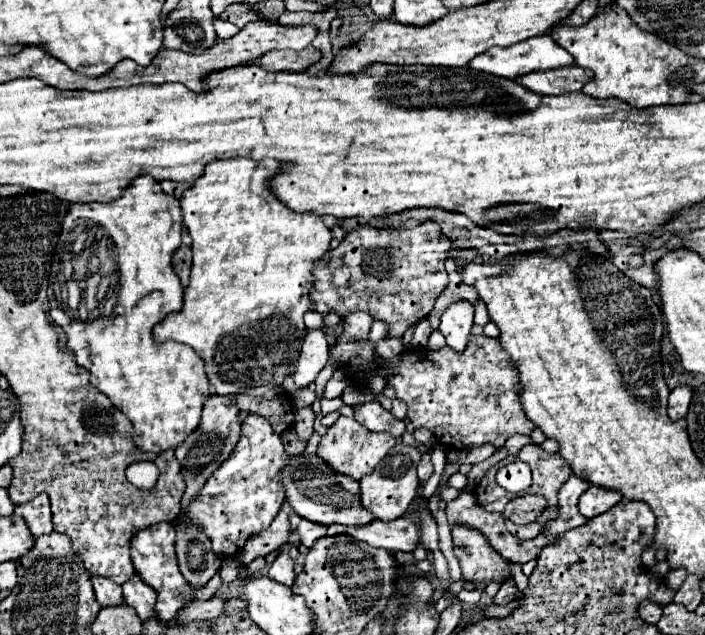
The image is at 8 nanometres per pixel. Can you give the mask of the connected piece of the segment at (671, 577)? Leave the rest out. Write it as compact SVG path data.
M679 568L678 570L669 570L665 576L665 583L669 588L677 591L686 577L687 574L683 568Z

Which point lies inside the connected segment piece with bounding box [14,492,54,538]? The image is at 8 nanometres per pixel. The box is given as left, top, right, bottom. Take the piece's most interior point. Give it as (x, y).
(36, 513)

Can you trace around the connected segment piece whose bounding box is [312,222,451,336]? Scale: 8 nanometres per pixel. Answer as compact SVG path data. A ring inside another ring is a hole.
M426 222L420 226L420 246L414 246L406 254L376 254L368 246L356 246L344 238L338 248L328 250L314 268L312 300L316 300L316 312L336 312L346 316L352 310L366 310L374 320L384 320L388 324L388 336L404 336L406 328L422 318L426 318L434 306L434 300L440 296L448 284L448 272L445 269L447 252L451 242L440 232L438 224ZM364 264L374 264L366 266ZM352 280L356 284L352 284Z

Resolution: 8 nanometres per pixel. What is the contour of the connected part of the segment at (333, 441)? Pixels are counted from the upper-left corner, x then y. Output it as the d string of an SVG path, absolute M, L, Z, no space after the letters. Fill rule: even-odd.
M340 418L334 426L328 428L328 432L322 436L320 444L318 444L318 456L330 464L336 472L342 472L346 476L352 476L354 480L360 480L360 476L372 472L372 468L388 454L388 450L396 444L396 440L392 436L384 436L384 434L376 434L376 432L368 432L368 428L364 428L360 422L356 422L354 418Z

